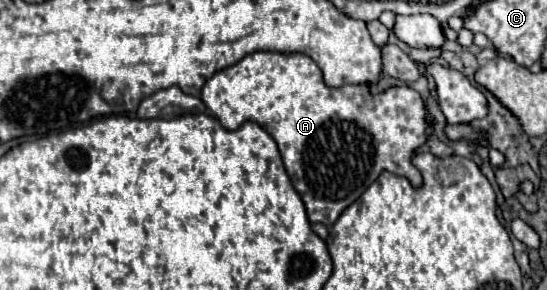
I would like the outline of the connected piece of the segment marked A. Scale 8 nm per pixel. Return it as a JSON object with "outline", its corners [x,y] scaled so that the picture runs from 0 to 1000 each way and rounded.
{"outline":[[[464,179],[380,269],[369,303],[369,345],[413,448],[431,448],[442,421],[464,414],[505,483],[519,579],[552,676],[567,766],[607,779],[625,724],[651,697],[702,586],[746,614],[757,648],[771,641],[771,600],[753,566],[753,538],[779,490],[779,441],[793,428],[793,407],[779,386],[768,324],[746,297],[720,297],[687,331],[669,290],[600,303],[585,234],[559,186]]]}

